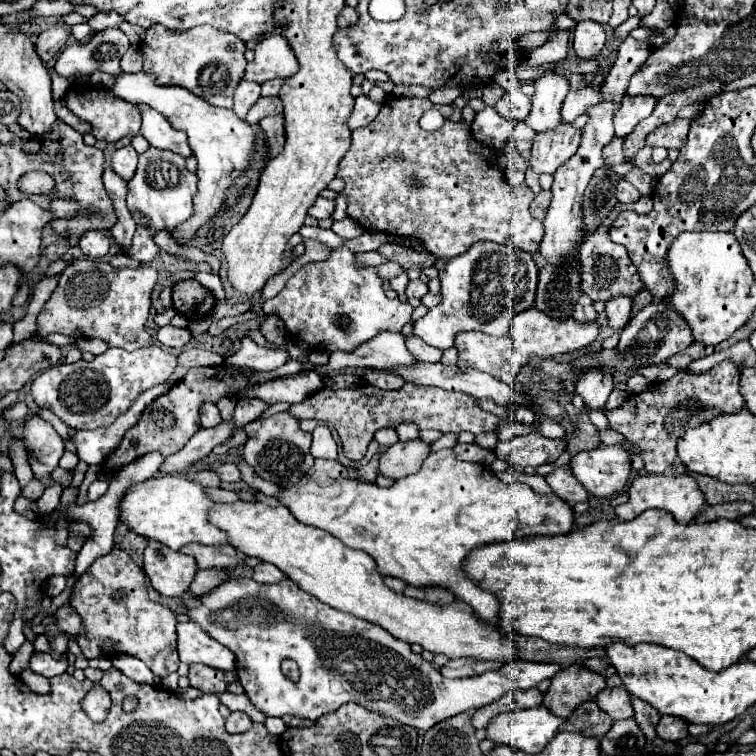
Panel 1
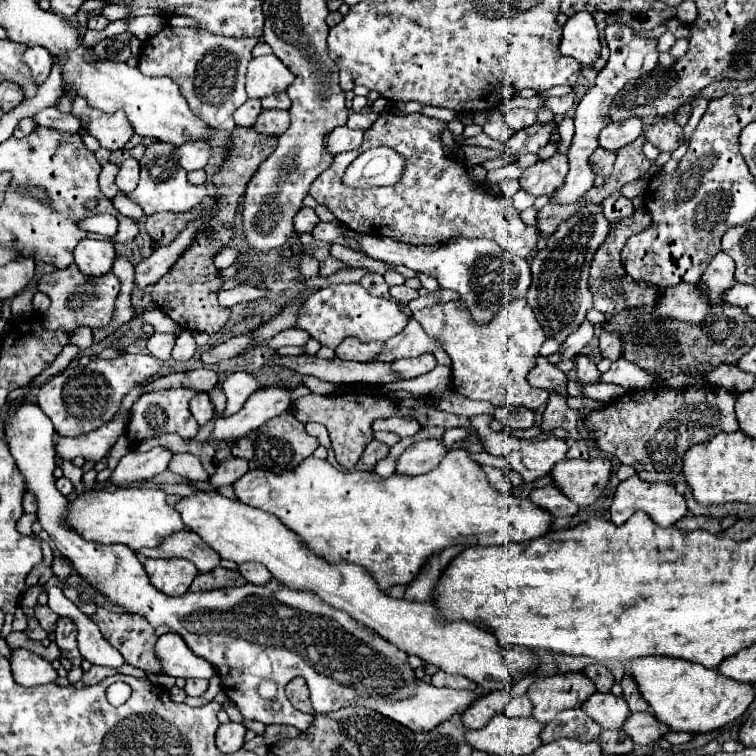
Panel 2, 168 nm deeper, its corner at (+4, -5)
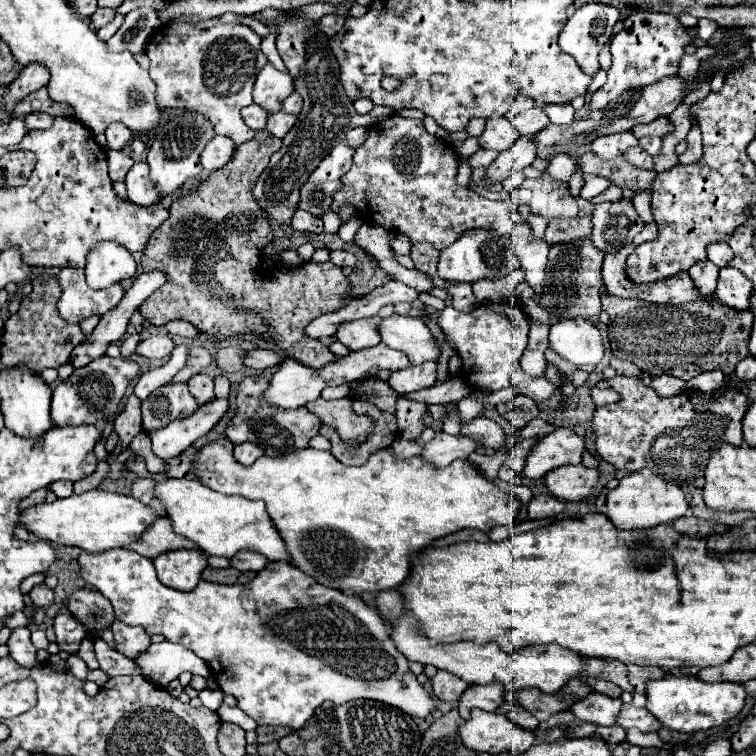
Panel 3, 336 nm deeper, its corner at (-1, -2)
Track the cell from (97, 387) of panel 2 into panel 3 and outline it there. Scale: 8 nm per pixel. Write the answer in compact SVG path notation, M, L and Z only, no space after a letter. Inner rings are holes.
M101 356L93 360L85 368L77 368L67 380L57 382L53 388L51 400L51 418L55 426L79 426L79 424L95 424L97 420L113 418L121 402L125 398L125 390L131 380L139 376L139 364L123 358Z

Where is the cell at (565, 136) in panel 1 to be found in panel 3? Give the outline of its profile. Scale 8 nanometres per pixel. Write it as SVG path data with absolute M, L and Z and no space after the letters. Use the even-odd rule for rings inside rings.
M547 172L537 180L525 180L513 196L517 204L527 204L533 214L543 216L545 220L577 218L579 214L575 198L569 196L567 186L553 180Z

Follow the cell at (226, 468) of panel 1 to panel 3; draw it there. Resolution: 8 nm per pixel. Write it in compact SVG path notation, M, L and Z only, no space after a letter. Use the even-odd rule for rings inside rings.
M237 444L235 446L235 460L243 466L253 464L263 454L263 448L257 448L257 444Z

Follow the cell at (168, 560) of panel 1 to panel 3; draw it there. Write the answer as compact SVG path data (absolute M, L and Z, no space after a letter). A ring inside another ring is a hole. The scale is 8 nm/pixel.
M173 550L153 560L159 580L175 590L193 590L201 572L207 568L207 556L201 550Z

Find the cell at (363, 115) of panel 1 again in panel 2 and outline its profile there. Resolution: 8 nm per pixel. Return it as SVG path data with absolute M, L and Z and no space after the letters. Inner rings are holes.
M348 125L336 127L328 137L328 151L332 155L356 149L362 143L362 129L350 129Z

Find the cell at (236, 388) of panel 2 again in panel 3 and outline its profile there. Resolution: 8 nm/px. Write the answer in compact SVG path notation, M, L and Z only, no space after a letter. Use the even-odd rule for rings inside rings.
M213 398L209 404L199 406L193 416L175 420L165 428L151 434L153 454L161 460L169 460L185 452L197 438L205 436L227 412L227 400Z

